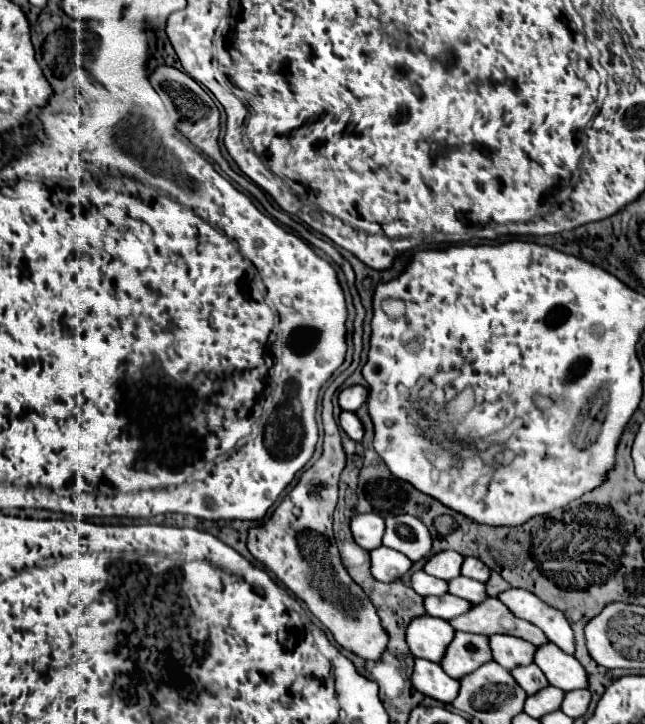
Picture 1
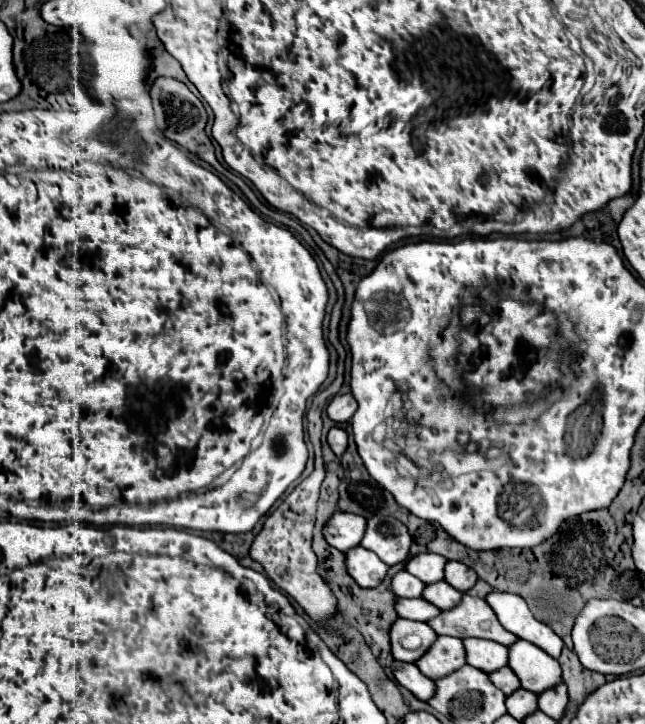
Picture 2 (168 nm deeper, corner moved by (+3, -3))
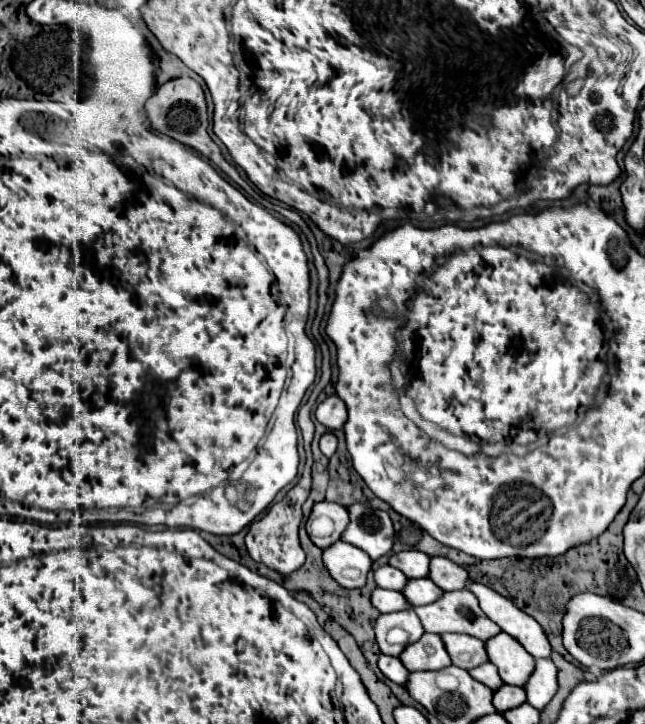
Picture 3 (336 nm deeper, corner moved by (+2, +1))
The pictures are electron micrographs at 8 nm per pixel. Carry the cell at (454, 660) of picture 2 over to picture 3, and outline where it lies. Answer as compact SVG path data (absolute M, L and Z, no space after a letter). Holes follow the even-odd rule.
M425 633L419 641L407 645L407 649L399 655L399 661L407 671L437 671L451 665L441 637L433 633ZM427 647L431 651L427 651Z

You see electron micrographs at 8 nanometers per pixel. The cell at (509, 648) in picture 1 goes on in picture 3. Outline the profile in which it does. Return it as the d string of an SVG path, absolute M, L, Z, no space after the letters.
M443 633L441 637L443 637L443 645L447 645L447 653L453 665L461 669L473 669L487 661L483 641L469 635L457 635L457 633Z

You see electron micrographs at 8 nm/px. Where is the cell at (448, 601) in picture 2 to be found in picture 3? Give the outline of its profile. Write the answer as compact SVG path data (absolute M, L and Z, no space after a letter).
M409 579L407 585L401 589L403 597L407 597L407 603L417 607L417 605L427 605L439 599L443 591L439 591L437 585L433 585L431 579Z

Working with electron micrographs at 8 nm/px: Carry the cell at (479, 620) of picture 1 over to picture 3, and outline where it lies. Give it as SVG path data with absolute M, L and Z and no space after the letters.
M461 589L461 591L451 591L451 593L443 593L435 603L429 603L429 605L421 605L421 607L413 607L413 611L417 613L417 617L421 619L423 623L423 629L425 633L465 633L465 635L471 635L471 637L477 637L481 641L487 641L491 637L495 637L497 633L501 633L499 625L495 625L479 607L477 603L477 597L467 591L467 589Z

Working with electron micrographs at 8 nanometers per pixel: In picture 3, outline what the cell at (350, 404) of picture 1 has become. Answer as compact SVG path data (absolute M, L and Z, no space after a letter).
M331 395L323 403L319 403L319 407L315 411L315 419L321 425L325 425L329 431L335 431L335 429L341 429L345 425L347 409L337 395Z

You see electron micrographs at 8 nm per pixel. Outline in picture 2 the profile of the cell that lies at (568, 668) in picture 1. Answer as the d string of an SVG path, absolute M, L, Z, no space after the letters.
M516 641L510 647L508 665L520 677L522 687L534 693L542 693L542 689L550 689L564 681L560 663L528 641Z

